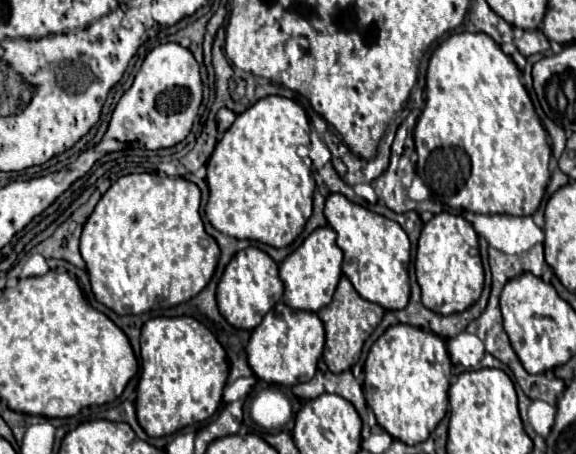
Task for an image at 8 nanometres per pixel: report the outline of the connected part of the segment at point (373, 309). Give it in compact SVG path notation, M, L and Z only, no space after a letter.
M343 276L341 282L339 282L339 286L337 286L337 290L335 290L335 296L333 296L331 304L325 306L325 308L321 308L317 314L323 320L325 332L327 332L323 360L325 360L325 364L329 366L331 372L337 372L339 374L343 370L349 370L359 360L363 342L371 336L371 332L375 330L375 326L383 320L385 310L379 304L373 304L369 300L363 300L355 292L355 288L349 282L349 278Z

